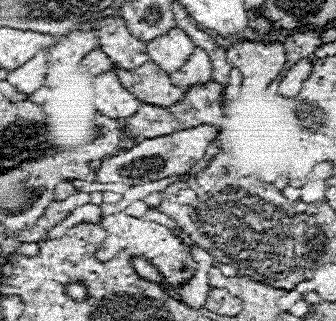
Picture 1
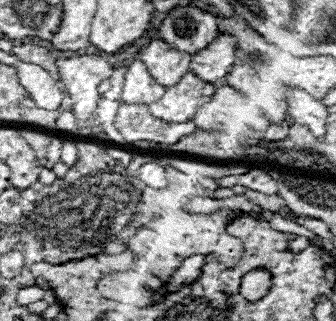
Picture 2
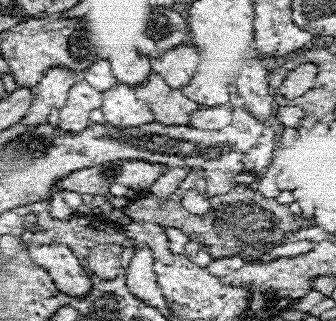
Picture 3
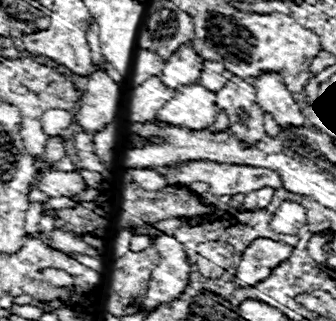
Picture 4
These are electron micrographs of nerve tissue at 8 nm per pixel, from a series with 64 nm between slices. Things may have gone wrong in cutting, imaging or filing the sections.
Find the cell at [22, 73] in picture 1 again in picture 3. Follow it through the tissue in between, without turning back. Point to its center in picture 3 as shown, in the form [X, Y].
[12, 108]

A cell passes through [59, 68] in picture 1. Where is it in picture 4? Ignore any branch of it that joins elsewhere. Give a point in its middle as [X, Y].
[273, 98]

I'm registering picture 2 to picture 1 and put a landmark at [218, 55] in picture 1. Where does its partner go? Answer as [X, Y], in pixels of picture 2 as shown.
[120, 63]

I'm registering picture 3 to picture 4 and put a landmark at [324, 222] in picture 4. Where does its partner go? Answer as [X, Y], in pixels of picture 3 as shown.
[1, 225]

